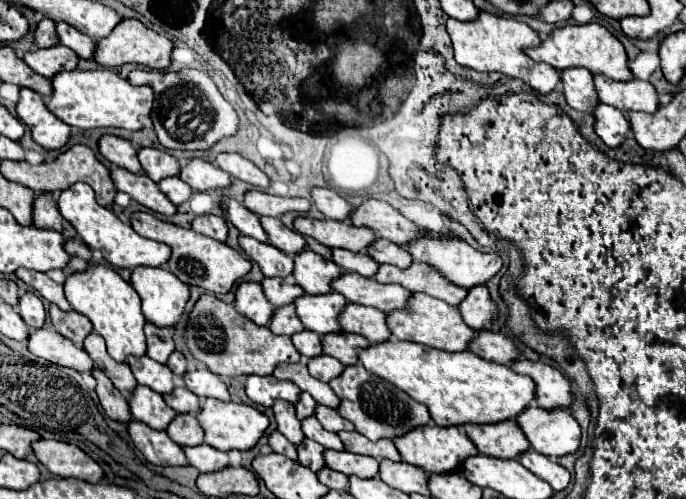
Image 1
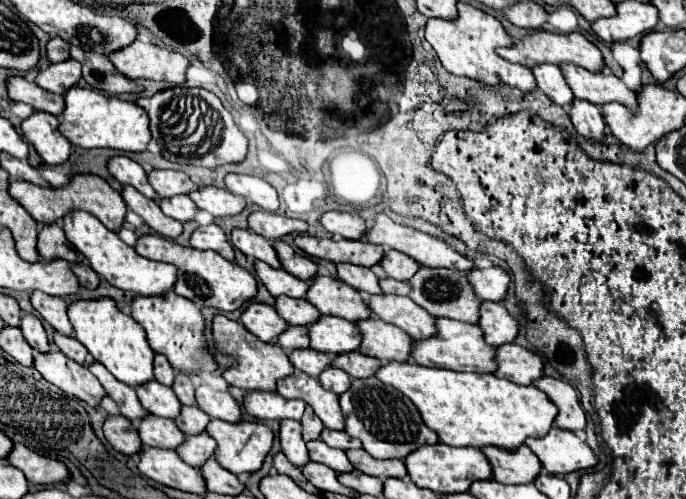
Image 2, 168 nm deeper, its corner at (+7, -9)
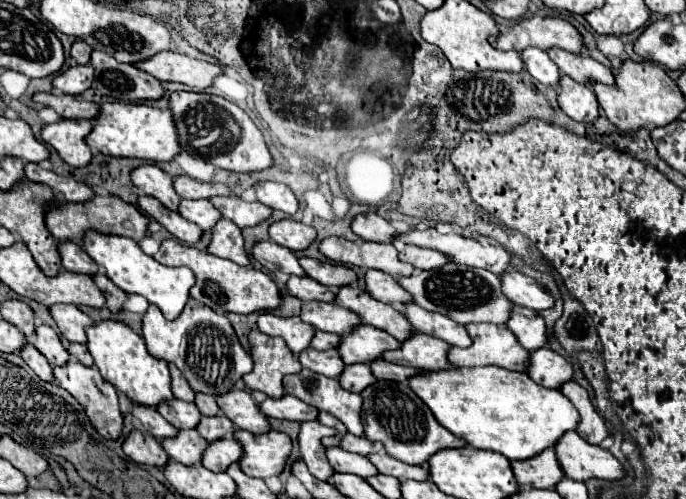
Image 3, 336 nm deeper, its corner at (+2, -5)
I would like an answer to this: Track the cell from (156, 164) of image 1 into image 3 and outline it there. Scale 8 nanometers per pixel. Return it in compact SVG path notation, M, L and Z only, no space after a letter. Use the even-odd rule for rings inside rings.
M187 175L175 177L173 185L183 199L211 199L215 195L231 195L231 189L223 183L199 183Z

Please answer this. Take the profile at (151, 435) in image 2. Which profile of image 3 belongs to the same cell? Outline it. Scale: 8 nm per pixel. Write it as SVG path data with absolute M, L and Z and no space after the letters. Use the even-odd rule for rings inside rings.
M193 429L193 431L179 431L177 439L165 439L161 445L173 461L183 465L199 465L209 443L201 439L201 435Z

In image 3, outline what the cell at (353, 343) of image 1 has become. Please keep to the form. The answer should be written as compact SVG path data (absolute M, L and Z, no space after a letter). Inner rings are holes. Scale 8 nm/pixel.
M379 359L377 363L371 363L371 369L373 369L373 375L377 379L385 379L385 381L405 381L405 379L411 379L411 377L421 373L419 369L401 367L401 365L383 361L383 359Z

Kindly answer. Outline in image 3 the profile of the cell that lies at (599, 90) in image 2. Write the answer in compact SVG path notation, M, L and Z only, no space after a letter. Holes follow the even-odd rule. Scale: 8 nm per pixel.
M559 47L547 49L547 55L561 69L561 73L569 75L577 83L589 83L589 79L593 79L605 85L613 85L613 71L609 67L603 67L589 55L575 55Z

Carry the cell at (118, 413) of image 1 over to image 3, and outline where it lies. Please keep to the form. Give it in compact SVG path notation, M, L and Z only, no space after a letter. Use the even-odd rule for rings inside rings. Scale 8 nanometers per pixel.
M139 429L131 431L131 435L123 441L123 451L135 463L143 463L143 465L159 467L159 469L163 469L169 463L169 455L161 447L161 443L149 433L145 433L143 437Z

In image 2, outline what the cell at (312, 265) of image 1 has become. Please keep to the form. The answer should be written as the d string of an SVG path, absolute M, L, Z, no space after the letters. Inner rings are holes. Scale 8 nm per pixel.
M314 275L308 283L306 301L312 303L322 315L334 315L348 321L370 317L362 295L334 277Z

